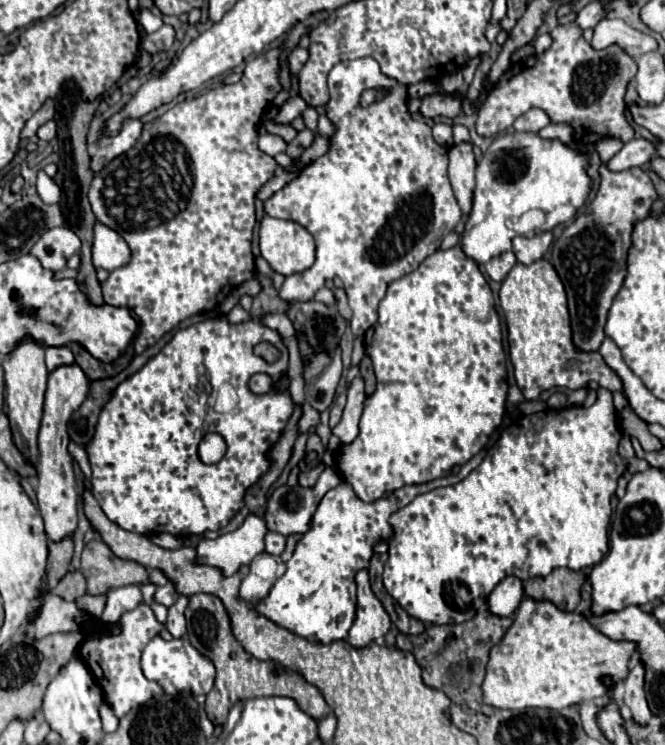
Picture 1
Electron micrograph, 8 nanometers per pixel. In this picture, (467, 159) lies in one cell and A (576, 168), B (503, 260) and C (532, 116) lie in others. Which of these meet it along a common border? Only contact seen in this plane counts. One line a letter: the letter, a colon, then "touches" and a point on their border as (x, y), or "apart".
A: touches (473, 189)
B: apart
C: apart

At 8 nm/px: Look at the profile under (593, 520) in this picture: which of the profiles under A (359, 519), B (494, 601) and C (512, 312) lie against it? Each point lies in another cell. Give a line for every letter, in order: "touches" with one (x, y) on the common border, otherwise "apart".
A: touches (433, 490)
B: touches (497, 584)
C: touches (607, 389)

